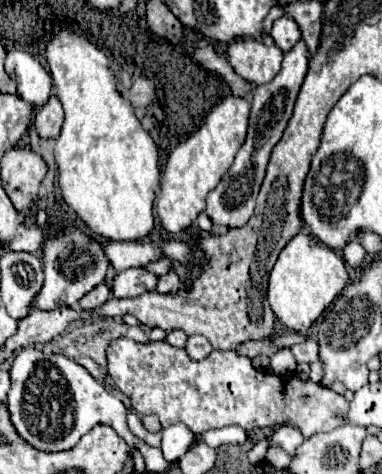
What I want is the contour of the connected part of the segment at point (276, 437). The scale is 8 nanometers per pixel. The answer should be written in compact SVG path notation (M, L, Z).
M280 426L272 436L270 436L270 442L274 446L280 446L284 448L290 456L296 452L296 448L304 442L304 436L302 432L298 432L298 428L294 426Z

